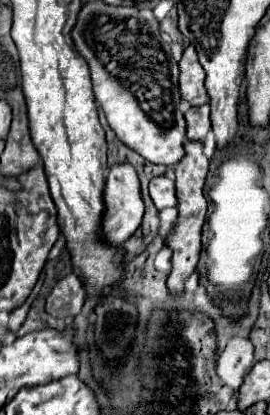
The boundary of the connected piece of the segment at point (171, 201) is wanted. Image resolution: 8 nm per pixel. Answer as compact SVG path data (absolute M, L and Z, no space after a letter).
M166 175L154 177L154 179L150 181L150 197L152 197L154 205L158 207L158 211L162 211L162 209L166 209L166 207L174 207L174 205L176 205L174 181L168 179Z

